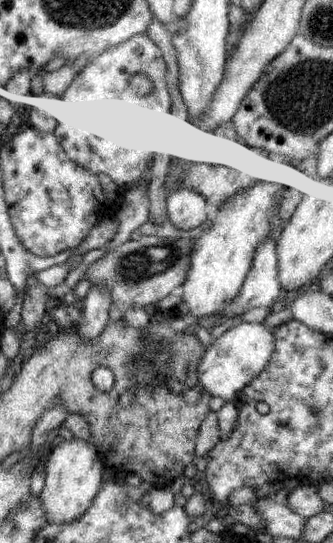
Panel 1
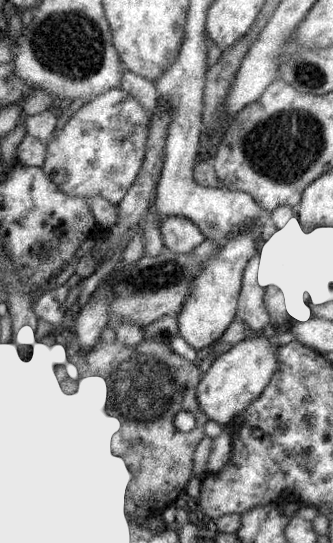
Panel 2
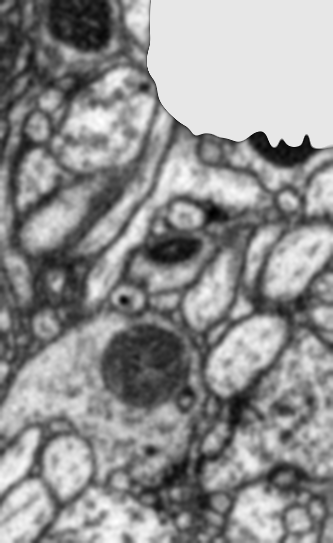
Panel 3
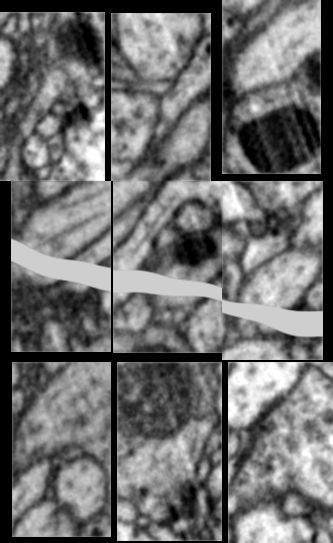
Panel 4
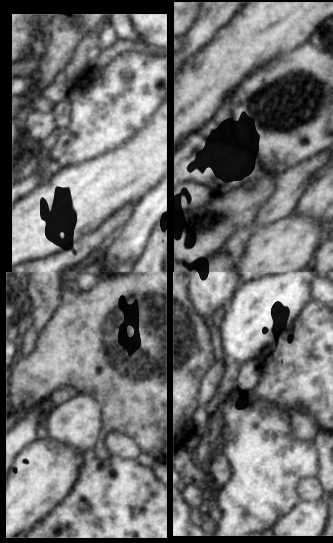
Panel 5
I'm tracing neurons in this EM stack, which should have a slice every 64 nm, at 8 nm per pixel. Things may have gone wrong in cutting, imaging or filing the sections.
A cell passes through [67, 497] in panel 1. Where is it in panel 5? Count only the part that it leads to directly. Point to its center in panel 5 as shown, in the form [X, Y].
[76, 424]

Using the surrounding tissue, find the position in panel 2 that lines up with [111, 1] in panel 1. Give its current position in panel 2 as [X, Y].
[87, 56]

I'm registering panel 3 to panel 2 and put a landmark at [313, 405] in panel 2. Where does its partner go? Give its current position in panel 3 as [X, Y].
[311, 387]

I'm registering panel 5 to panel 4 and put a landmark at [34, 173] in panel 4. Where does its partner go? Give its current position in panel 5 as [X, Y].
[41, 140]

